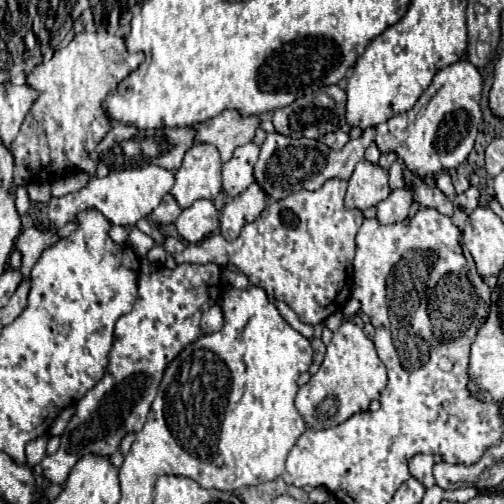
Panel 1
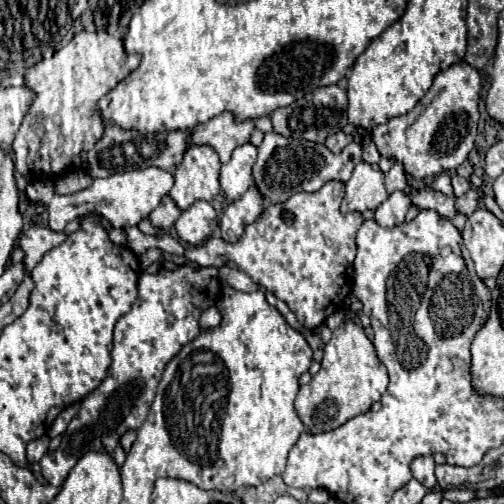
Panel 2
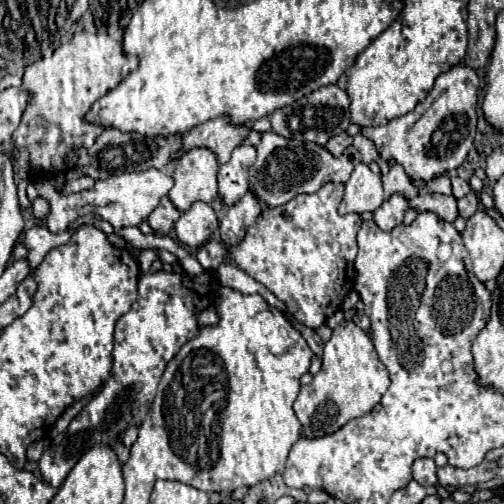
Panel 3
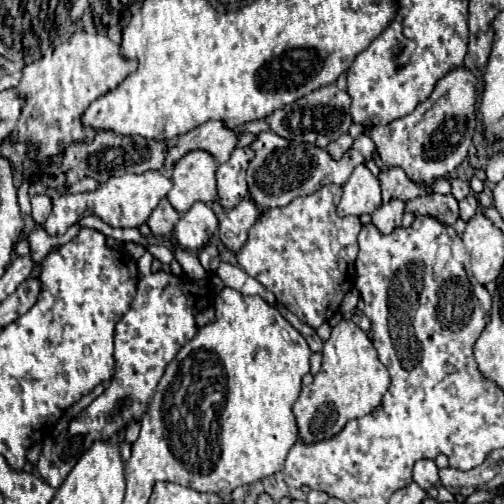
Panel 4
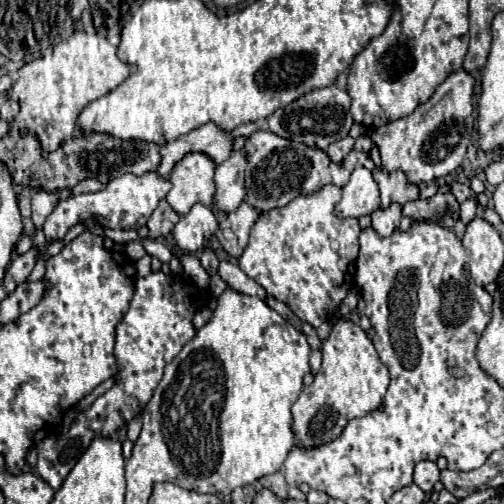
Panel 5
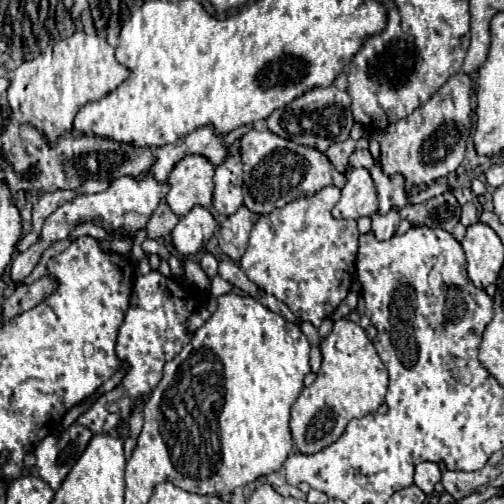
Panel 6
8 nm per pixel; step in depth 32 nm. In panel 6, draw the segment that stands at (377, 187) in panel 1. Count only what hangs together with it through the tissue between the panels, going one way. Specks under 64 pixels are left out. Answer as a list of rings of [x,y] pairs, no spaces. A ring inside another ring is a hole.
[[[354,168],[342,188],[340,202],[334,206],[332,216],[358,220],[362,216],[372,216],[378,208],[376,188],[366,168]]]

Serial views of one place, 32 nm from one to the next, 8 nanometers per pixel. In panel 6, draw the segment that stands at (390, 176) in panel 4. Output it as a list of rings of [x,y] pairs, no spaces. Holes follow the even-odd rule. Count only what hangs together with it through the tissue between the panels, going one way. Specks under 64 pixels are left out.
[[[372,166],[370,168],[370,176],[376,184],[378,190],[378,212],[390,212],[392,208],[400,210],[406,204],[406,192],[404,192],[404,180],[400,178],[400,188],[398,184],[394,184],[394,180],[390,180],[388,176],[382,174],[380,166]]]

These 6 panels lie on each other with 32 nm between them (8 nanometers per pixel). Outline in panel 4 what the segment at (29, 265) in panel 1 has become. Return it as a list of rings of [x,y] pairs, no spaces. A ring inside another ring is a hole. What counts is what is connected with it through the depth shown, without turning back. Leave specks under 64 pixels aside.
[[[74,224],[74,226],[70,226],[70,228],[68,228],[68,232],[66,232],[64,236],[48,236],[48,234],[44,232],[44,228],[40,228],[40,226],[38,226],[34,232],[30,232],[30,234],[28,234],[30,250],[32,250],[32,258],[34,258],[34,262],[44,260],[44,256],[50,252],[50,248],[52,248],[52,246],[56,246],[56,244],[64,244],[64,242],[72,240],[72,238],[80,232],[80,228],[82,228],[82,226]]]

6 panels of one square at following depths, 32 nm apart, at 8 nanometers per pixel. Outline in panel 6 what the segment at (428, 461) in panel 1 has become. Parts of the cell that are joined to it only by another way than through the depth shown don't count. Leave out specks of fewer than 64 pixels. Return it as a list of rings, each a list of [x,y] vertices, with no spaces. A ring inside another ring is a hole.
[[[422,462],[416,466],[416,476],[414,476],[414,484],[424,492],[424,494],[432,494],[436,490],[436,486],[440,484],[440,468],[434,462]]]

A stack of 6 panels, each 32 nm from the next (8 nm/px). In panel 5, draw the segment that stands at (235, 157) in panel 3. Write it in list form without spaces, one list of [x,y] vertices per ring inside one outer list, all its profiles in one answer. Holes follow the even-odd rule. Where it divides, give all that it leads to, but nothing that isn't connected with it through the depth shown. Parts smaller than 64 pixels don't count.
[[[244,150],[232,152],[224,164],[216,166],[214,204],[224,214],[234,212],[244,200],[244,194],[246,194],[246,190],[244,190],[244,168],[246,168]]]

